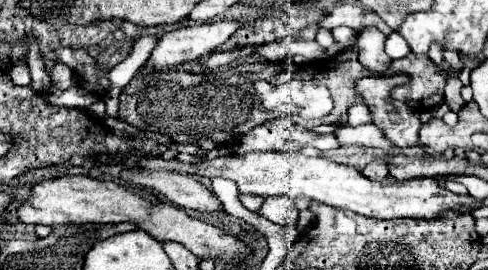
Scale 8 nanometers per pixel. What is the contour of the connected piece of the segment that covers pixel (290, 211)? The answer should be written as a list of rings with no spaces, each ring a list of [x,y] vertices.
[[[278,196],[278,198],[266,198],[266,202],[262,204],[260,216],[264,216],[266,220],[280,224],[284,228],[294,230],[298,224],[298,210],[294,208],[292,200],[288,196]]]

